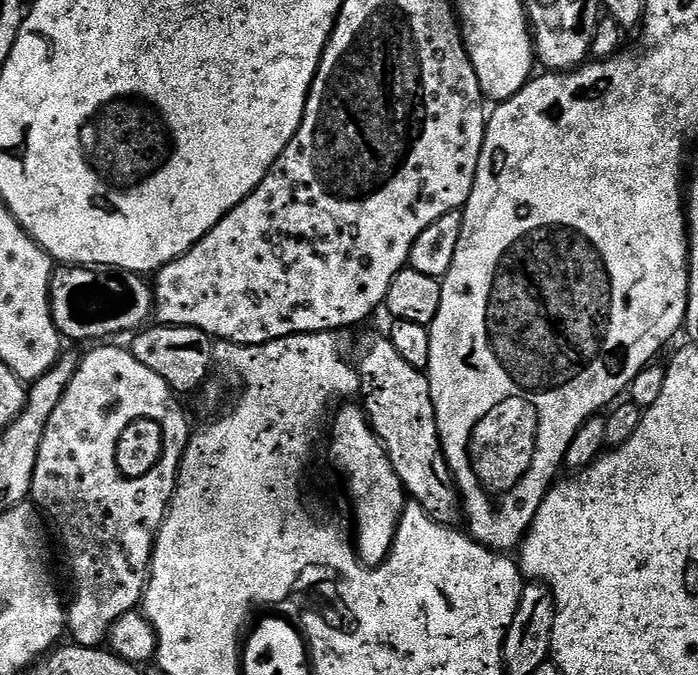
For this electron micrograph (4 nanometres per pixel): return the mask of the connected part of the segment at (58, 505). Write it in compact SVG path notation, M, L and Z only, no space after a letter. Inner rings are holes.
M108 346L93 347L96 349L77 363L74 378L66 386L62 402L58 402L58 410L50 414L42 446L38 450L30 493L31 503L47 519L48 516L52 519L56 536L68 559L72 592L76 597L66 604L66 632L69 637L72 635L71 643L81 648L101 647L109 639L114 622L118 622L122 614L137 611L144 589L148 587L156 531L168 512L168 504L176 489L176 476L180 472L180 460L190 435L189 429L184 429L183 422L176 417L177 397L171 386L158 378L154 370L142 366L127 347L104 347ZM139 416L160 416L160 420L164 420L164 428L168 428L168 456L160 460L160 468L156 468L152 476L144 476L144 480L120 480L120 476L116 476L116 468L112 468L112 444L116 444L120 428Z

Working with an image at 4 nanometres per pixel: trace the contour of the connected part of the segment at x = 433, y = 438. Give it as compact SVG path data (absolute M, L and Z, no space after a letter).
M387 338L372 340L365 346L364 357L358 363L358 375L359 395L364 396L362 407L376 437L383 442L398 478L404 483L405 493L415 504L422 506L434 522L459 525L462 520L460 489L440 445L427 375L421 369L410 366L410 362L405 362Z

